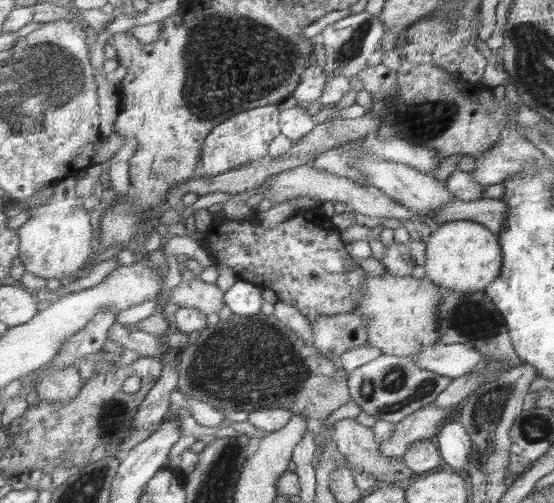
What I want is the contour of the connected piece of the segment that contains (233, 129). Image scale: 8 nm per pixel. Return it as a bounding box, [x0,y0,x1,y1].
[200,105,281,174]

